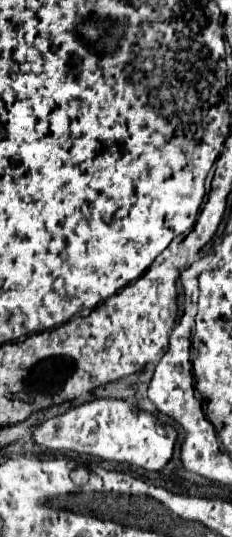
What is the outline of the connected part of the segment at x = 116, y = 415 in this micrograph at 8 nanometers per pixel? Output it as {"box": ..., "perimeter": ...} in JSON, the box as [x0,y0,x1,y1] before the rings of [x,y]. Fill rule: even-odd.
{"box":[34,398,177,472],"perimeter":[[[96,398],[82,406],[76,406],[56,418],[42,422],[34,430],[34,440],[46,451],[76,451],[80,454],[100,456],[104,460],[126,462],[134,468],[156,472],[174,452],[177,432],[171,426],[166,436],[156,432],[156,418],[148,412],[134,410],[132,404],[116,398]]]}

